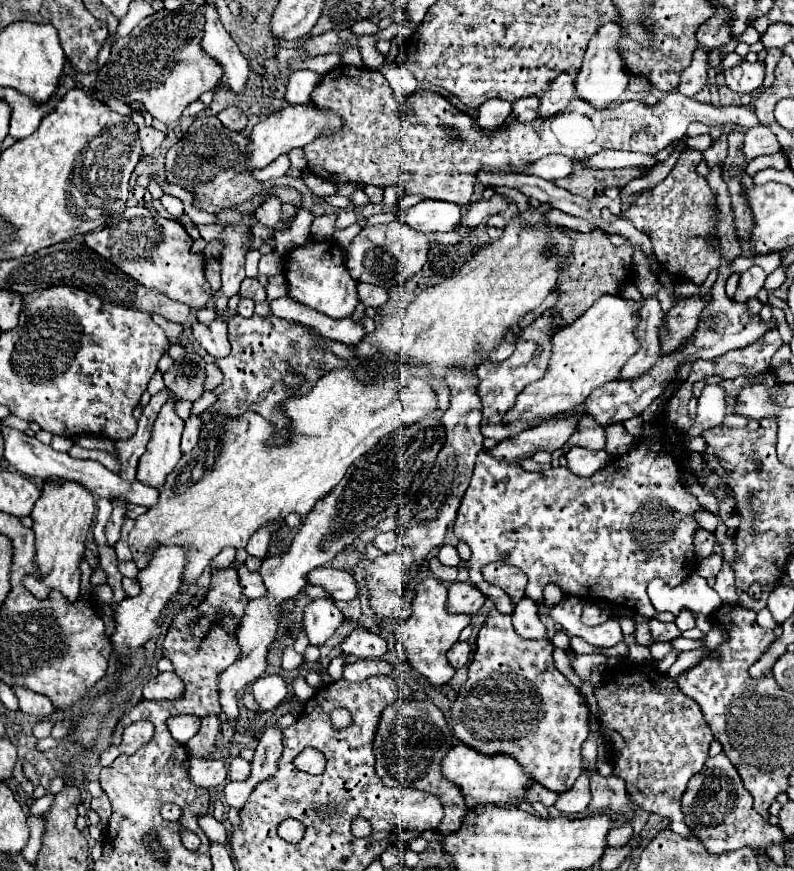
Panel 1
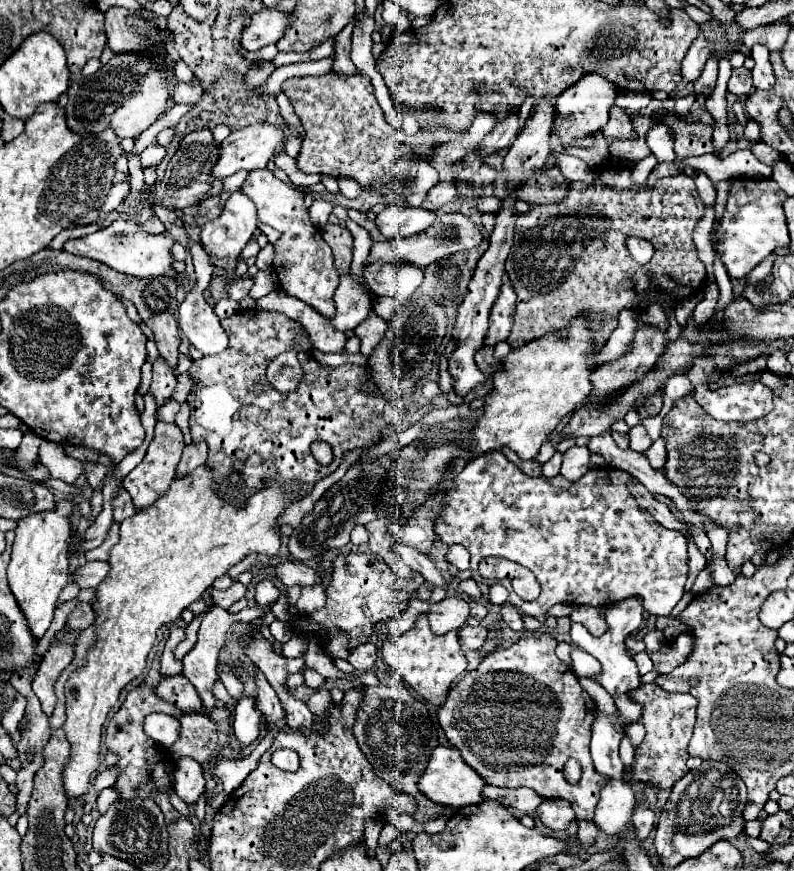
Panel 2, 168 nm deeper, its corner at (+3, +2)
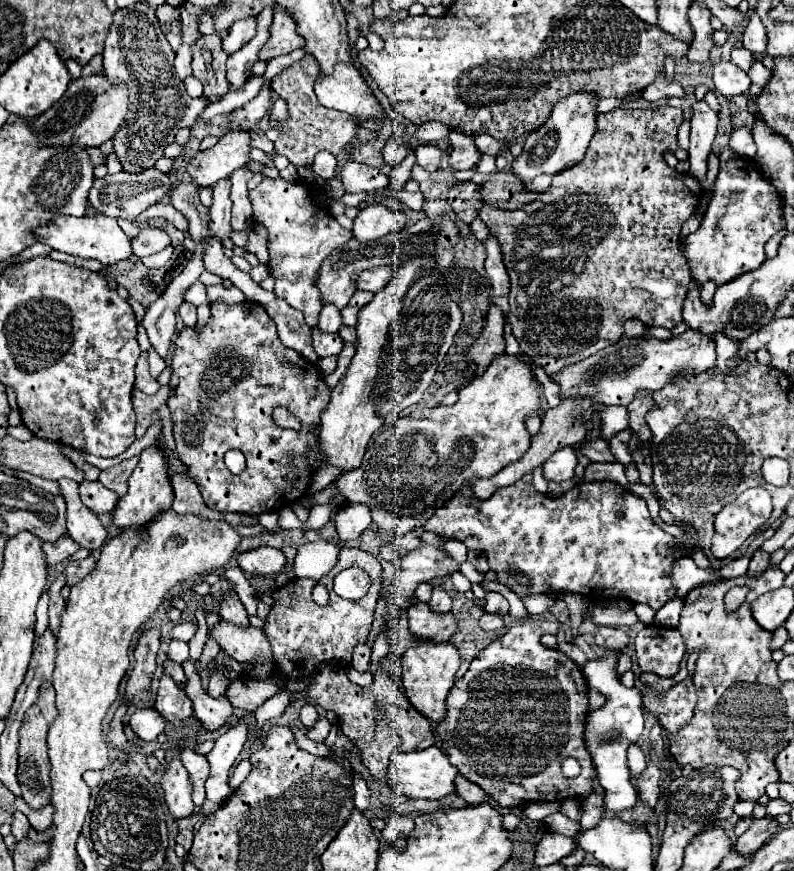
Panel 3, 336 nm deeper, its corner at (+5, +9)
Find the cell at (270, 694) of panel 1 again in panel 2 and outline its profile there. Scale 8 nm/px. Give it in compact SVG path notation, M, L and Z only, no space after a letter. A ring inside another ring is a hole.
M243 697L235 709L233 733L237 739L237 747L243 749L251 745L261 733L261 717L255 711L255 701L251 697Z

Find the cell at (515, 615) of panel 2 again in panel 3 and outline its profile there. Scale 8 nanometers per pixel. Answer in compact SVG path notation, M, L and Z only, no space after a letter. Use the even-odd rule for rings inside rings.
M487 592L487 598L485 598L485 612L505 616L505 614L509 614L509 602L507 602L499 592Z

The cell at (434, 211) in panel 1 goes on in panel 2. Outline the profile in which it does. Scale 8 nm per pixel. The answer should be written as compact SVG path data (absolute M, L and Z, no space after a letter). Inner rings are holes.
M387 207L375 217L375 225L379 233L385 239L395 239L395 237L411 237L417 235L419 231L425 231L431 227L431 223L437 219L435 213L425 211L421 207Z

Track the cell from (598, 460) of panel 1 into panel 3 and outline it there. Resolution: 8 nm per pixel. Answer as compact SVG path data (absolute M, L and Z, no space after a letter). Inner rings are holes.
M573 446L561 448L561 450L557 450L557 452L543 464L543 468L545 468L545 478L547 478L547 480L557 480L557 482L571 480L575 466L577 466L575 448L573 448Z

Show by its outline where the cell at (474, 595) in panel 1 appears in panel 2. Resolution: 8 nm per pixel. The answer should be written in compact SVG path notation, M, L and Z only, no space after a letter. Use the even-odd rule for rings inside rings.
M447 597L439 603L433 603L427 611L427 619L435 635L445 635L449 631L461 629L467 617L469 617L469 603L465 603L459 597Z

